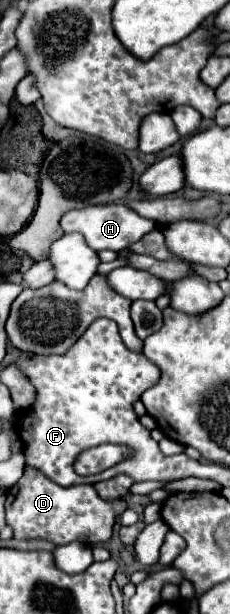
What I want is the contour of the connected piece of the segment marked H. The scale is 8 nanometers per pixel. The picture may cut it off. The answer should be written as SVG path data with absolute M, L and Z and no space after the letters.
M103 204L103 206L81 208L81 210L69 210L61 218L61 228L65 234L81 232L85 242L89 244L89 248L95 248L95 252L99 252L99 250L119 252L119 250L125 250L129 244L137 242L147 232L159 230L159 224L155 220L145 220L143 216L137 216L137 212L133 212L131 208L127 208L123 204Z

